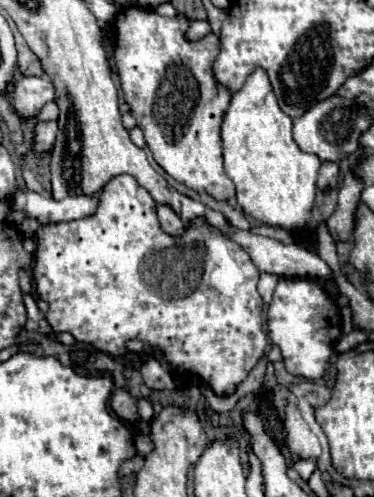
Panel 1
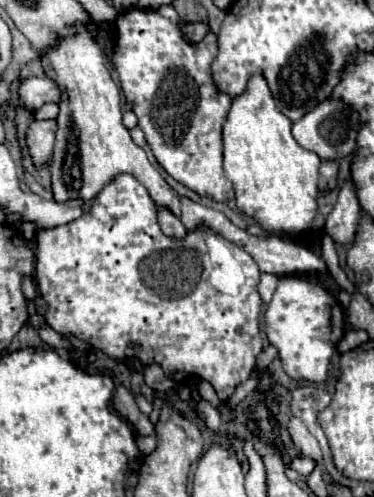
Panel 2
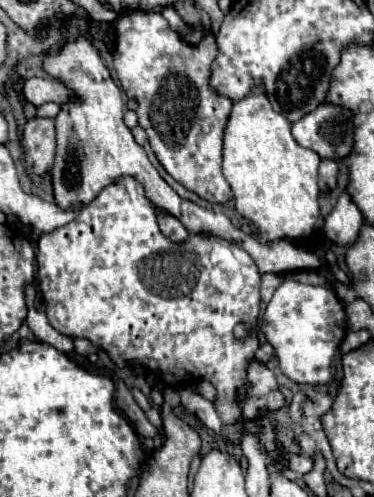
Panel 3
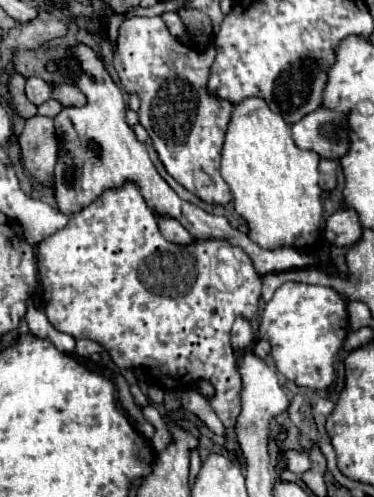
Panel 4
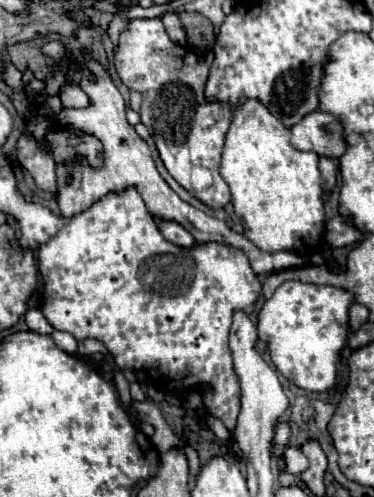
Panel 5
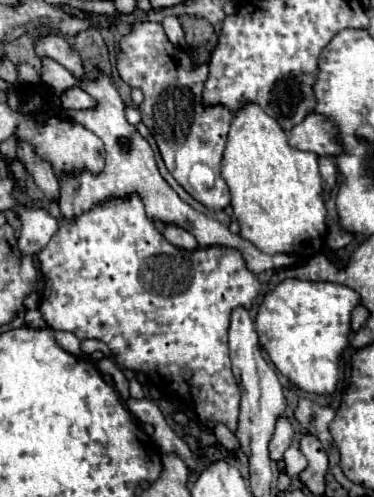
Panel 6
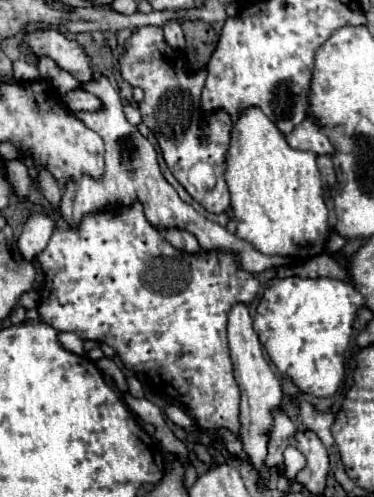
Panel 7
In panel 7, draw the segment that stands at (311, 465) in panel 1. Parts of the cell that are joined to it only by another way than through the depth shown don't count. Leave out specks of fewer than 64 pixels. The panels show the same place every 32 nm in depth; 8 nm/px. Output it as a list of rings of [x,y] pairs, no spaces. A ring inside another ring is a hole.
[[[290,444],[290,446],[286,448],[286,452],[284,452],[284,464],[286,464],[284,474],[286,474],[290,480],[294,480],[294,476],[304,468],[306,458],[304,458],[304,454],[302,454],[294,444]]]

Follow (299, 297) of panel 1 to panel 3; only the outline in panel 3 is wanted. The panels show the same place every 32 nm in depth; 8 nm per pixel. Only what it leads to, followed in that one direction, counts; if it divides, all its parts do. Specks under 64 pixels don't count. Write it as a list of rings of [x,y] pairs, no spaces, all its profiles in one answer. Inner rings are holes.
[[[284,280],[266,306],[262,332],[276,350],[280,370],[294,382],[316,386],[330,382],[330,362],[346,334],[346,326],[344,306],[332,290]]]

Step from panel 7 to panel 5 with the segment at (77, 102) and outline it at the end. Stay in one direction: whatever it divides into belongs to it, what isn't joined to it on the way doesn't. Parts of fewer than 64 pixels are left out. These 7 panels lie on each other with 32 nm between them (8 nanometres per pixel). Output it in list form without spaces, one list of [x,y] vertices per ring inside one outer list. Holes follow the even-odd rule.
[[[64,84],[62,88],[60,88],[60,100],[62,100],[62,104],[64,106],[80,106],[80,108],[84,108],[84,106],[88,106],[88,96],[80,90],[80,86],[76,86],[76,84]]]

